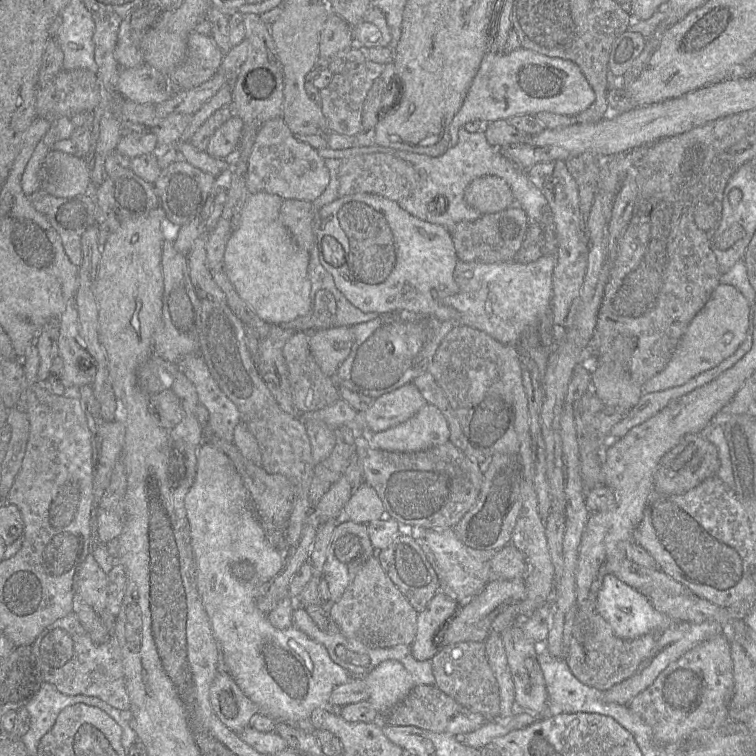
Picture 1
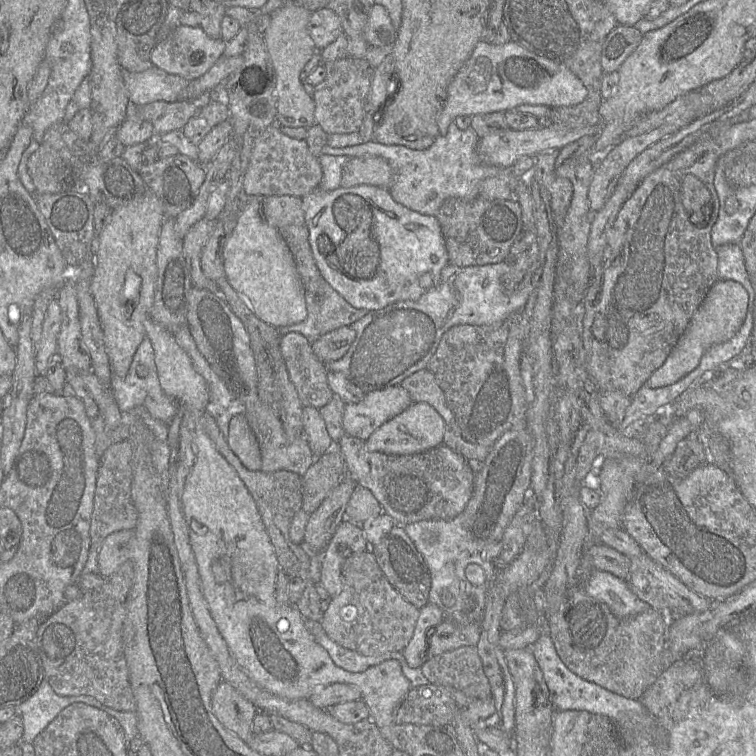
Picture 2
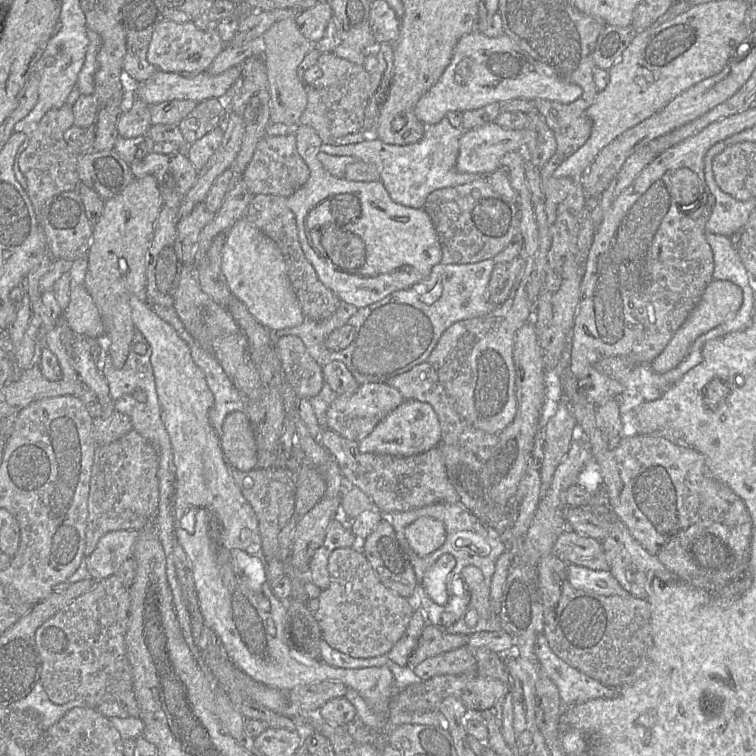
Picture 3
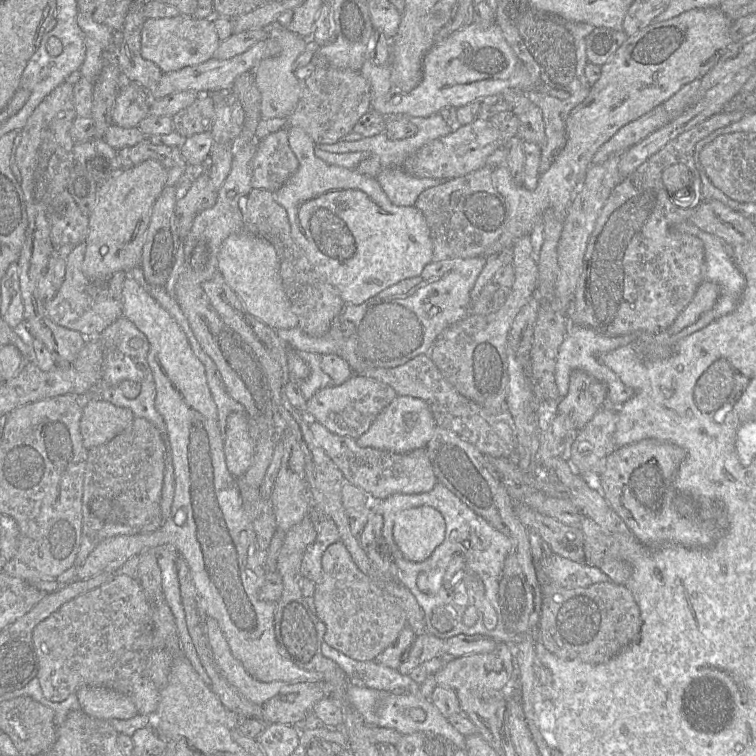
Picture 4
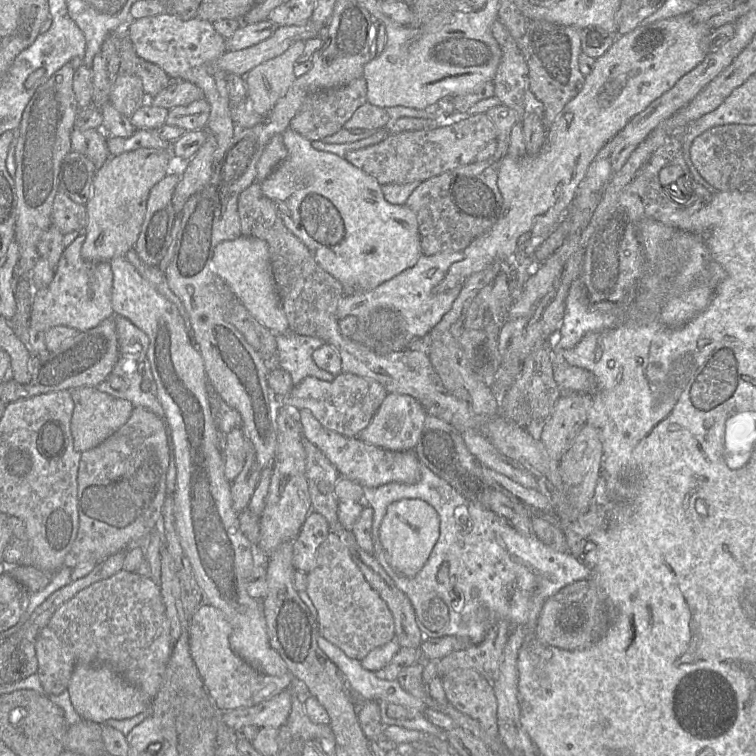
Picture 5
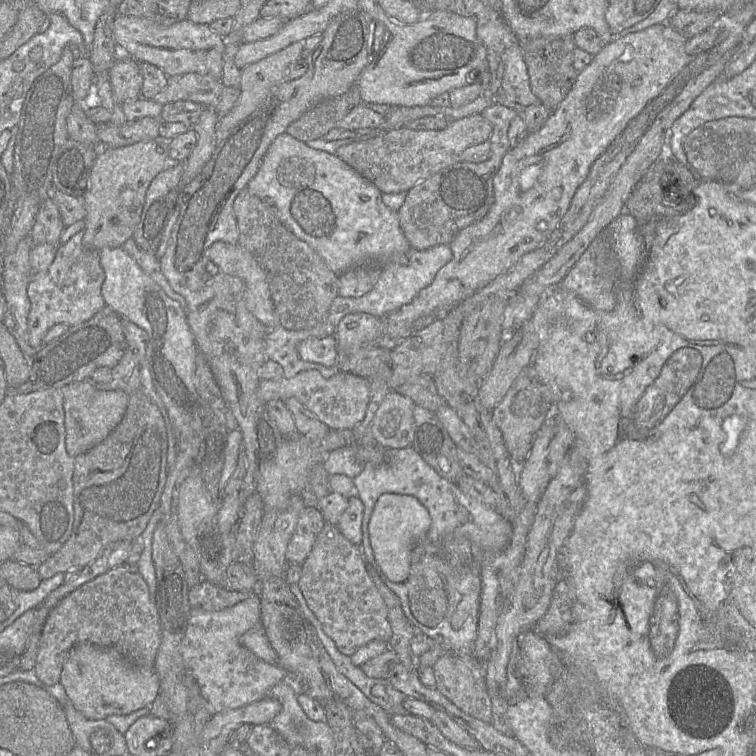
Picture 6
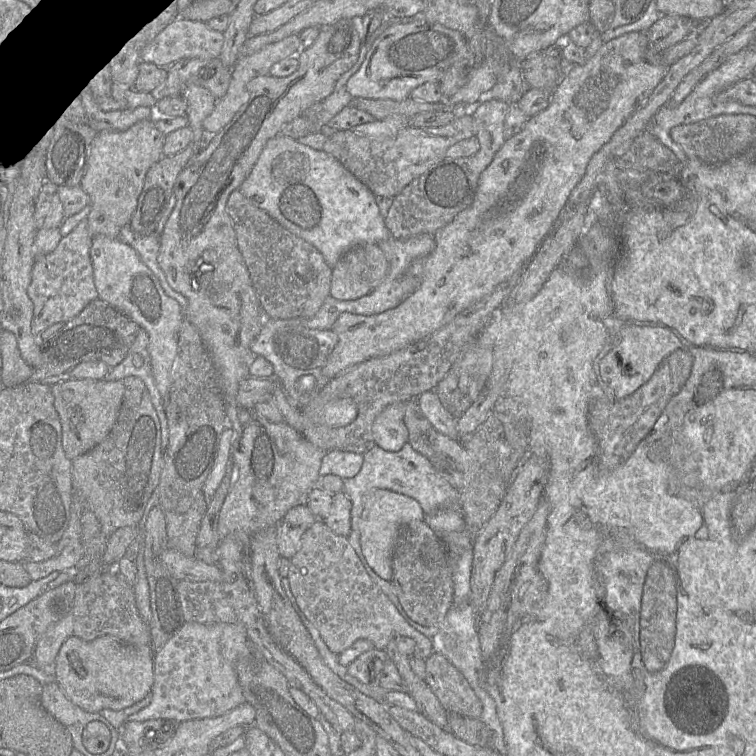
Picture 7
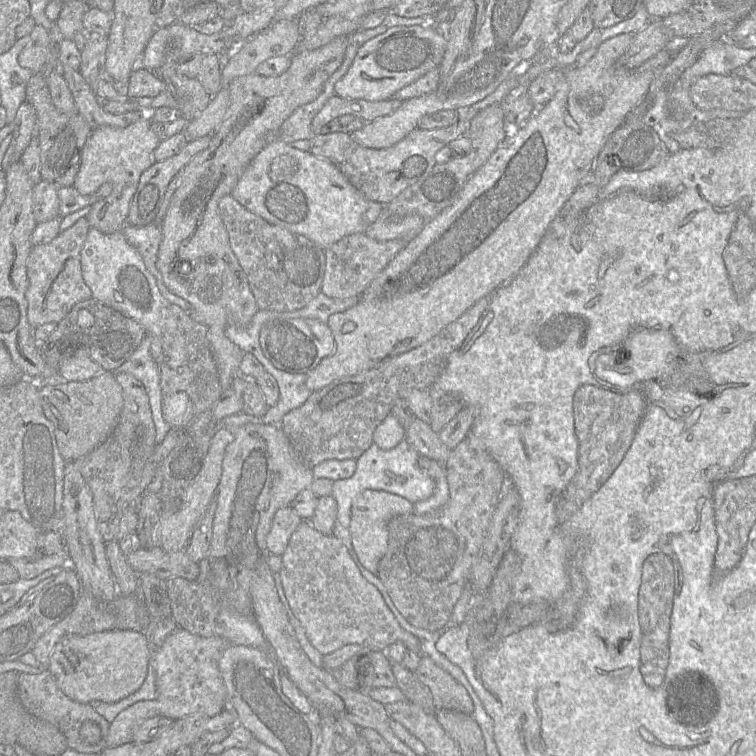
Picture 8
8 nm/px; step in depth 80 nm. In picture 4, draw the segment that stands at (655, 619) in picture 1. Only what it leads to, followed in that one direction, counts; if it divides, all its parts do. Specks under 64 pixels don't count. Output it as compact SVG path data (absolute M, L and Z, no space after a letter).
M555 553L547 560L536 563L536 569L541 587L543 580L557 583L567 589L611 581L600 568L575 562Z

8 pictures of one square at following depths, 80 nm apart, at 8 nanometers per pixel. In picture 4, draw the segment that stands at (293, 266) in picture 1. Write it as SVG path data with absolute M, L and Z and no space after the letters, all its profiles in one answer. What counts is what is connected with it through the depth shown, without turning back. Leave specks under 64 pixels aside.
M241 230L222 243L217 259L217 270L242 300L248 313L273 329L297 327L298 318L282 284L279 259L274 246L268 240Z

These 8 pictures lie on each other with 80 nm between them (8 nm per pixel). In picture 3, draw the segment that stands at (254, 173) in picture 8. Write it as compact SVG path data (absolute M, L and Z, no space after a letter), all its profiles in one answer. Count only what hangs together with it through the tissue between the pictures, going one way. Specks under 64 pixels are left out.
M298 125L294 135L296 137L297 151L307 164L310 170L310 176L308 181L299 190L287 197L288 206L295 215L299 242L303 252L308 261L313 265L319 279L328 288L330 288L341 299L341 301L355 305L357 308L365 307L378 302L395 291L407 289L412 285L426 279L430 275L432 267L438 263L441 263L442 260L441 245L430 216L423 209L406 207L395 203L391 199L381 181L360 182L351 181L345 177L337 178L332 176L324 169L322 163L317 157L321 149L321 145L323 144L317 132L309 126Z

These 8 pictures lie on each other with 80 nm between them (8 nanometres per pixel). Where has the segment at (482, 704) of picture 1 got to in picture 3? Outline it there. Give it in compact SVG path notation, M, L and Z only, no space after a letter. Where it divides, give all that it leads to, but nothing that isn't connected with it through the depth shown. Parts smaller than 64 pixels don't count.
M464 646L426 659L414 673L423 681L439 675L475 675L478 664L474 651Z

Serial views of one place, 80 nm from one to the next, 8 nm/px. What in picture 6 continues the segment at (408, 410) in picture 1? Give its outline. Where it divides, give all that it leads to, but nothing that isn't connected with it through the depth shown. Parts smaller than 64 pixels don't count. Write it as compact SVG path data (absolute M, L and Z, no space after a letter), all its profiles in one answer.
M308 370L290 379L281 377L260 380L257 396L264 403L274 399L285 401L294 397L329 430L352 430L365 417L370 399L369 380L344 372L337 372L332 378L325 379L319 371Z

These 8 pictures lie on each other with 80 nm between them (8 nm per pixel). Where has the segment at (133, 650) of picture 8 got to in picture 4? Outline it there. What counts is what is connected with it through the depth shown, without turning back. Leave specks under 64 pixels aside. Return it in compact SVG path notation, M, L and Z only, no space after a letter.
M81 687L75 695L80 709L97 719L127 720L138 714L136 706L128 696L107 688Z

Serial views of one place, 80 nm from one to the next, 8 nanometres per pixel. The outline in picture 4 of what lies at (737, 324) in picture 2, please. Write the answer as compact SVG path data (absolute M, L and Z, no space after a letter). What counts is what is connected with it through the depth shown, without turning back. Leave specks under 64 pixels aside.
M702 282L690 304L681 312L670 327L673 335L695 323L700 316L712 309L719 298L719 286L712 282Z

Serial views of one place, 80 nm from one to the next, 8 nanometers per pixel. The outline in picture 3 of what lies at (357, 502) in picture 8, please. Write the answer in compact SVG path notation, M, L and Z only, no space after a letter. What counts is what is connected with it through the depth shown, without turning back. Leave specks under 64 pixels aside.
M420 517L408 525L405 538L410 549L419 556L426 556L440 548L446 540L445 525L441 520Z

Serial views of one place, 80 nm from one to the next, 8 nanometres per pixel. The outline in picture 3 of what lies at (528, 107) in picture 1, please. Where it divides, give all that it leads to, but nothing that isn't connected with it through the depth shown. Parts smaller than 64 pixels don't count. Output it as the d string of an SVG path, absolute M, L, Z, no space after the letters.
M475 30L458 41L449 65L438 82L419 99L414 113L425 125L437 124L450 111L465 112L517 98L569 104L582 93L580 86L560 80L548 66L531 58L507 35L488 37Z

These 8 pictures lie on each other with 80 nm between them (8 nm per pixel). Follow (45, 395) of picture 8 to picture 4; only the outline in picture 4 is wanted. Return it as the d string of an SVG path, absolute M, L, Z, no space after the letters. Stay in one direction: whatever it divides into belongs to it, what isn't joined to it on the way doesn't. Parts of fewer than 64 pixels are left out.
M85 394L80 398L83 413L80 432L88 450L103 445L122 433L135 418L128 408L118 407L101 397Z

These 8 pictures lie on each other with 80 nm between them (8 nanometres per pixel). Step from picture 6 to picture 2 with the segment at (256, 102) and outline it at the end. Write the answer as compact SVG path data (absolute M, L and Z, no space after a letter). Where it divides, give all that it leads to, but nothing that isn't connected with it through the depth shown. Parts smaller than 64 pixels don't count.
M296 2L287 4L271 14L264 31L264 39L274 69L277 93L277 116L279 126L310 128L316 125L315 103L304 87L301 72L316 51L308 25L311 11Z

